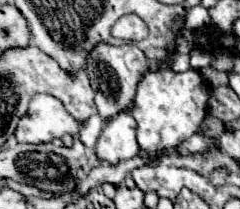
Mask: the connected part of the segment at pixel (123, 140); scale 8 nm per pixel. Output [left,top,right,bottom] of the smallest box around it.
[96,113,140,165]

